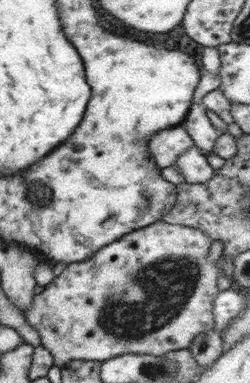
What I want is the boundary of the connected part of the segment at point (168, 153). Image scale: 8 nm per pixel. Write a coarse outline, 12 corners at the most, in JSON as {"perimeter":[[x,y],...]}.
{"perimeter":[[181,126],[154,132],[148,152],[163,169],[193,147]]}

